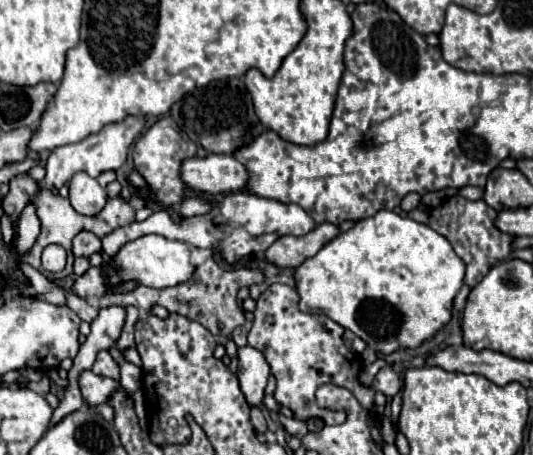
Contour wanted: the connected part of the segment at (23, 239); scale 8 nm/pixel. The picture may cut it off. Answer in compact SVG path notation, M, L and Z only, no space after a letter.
M28 204L20 216L18 230L16 230L16 248L18 252L26 252L32 248L40 234L40 220L36 216L36 210L32 204Z

